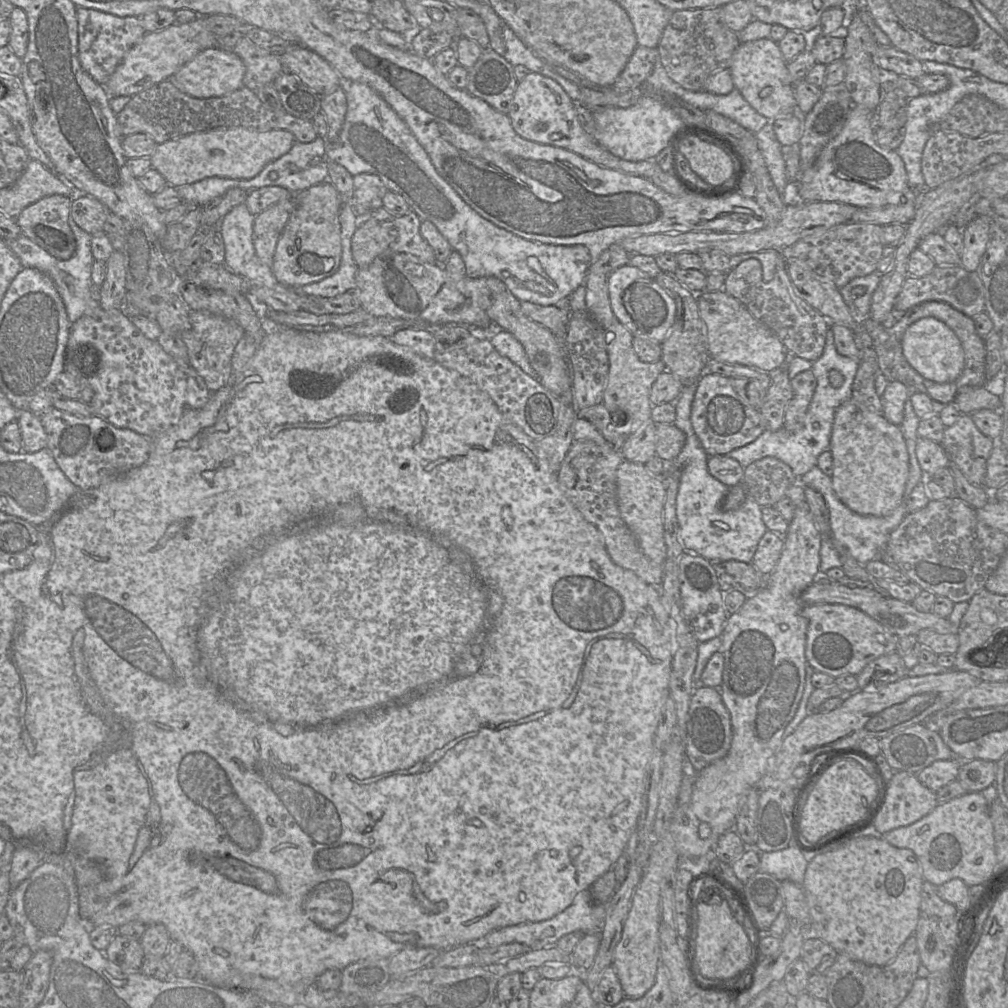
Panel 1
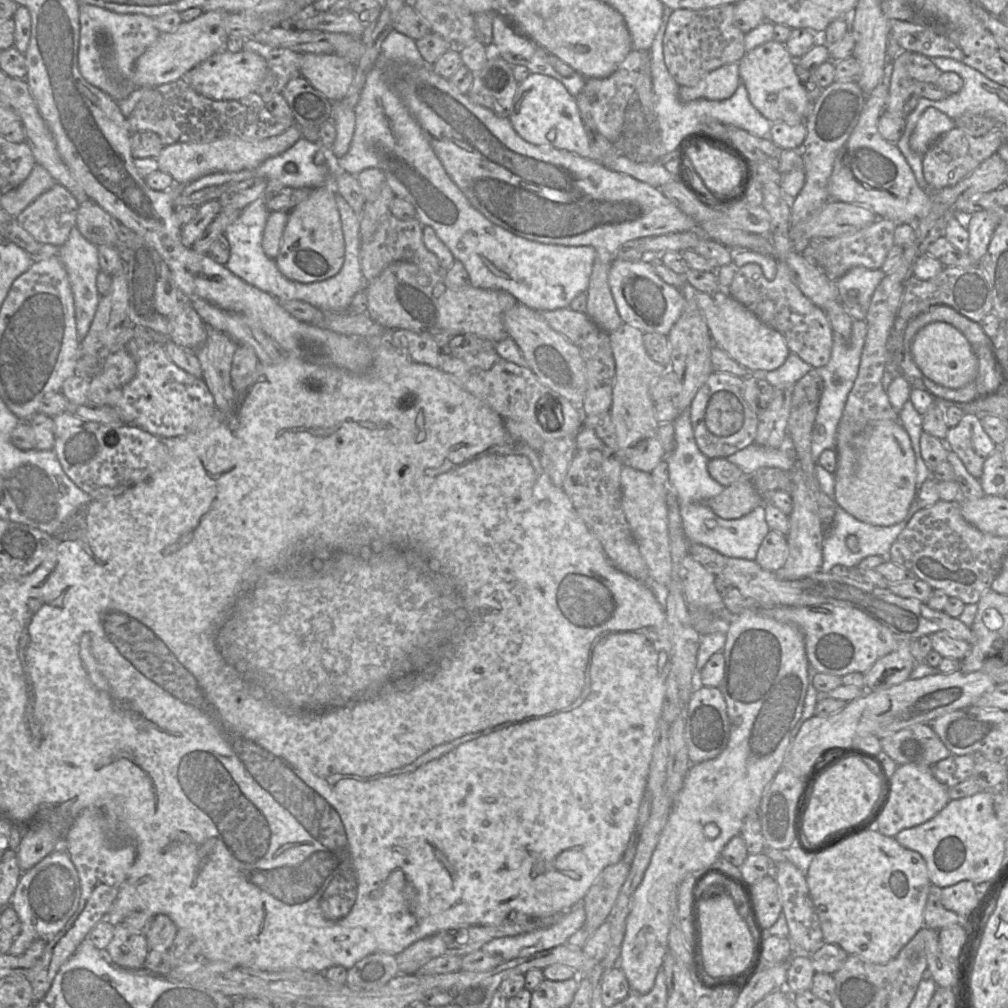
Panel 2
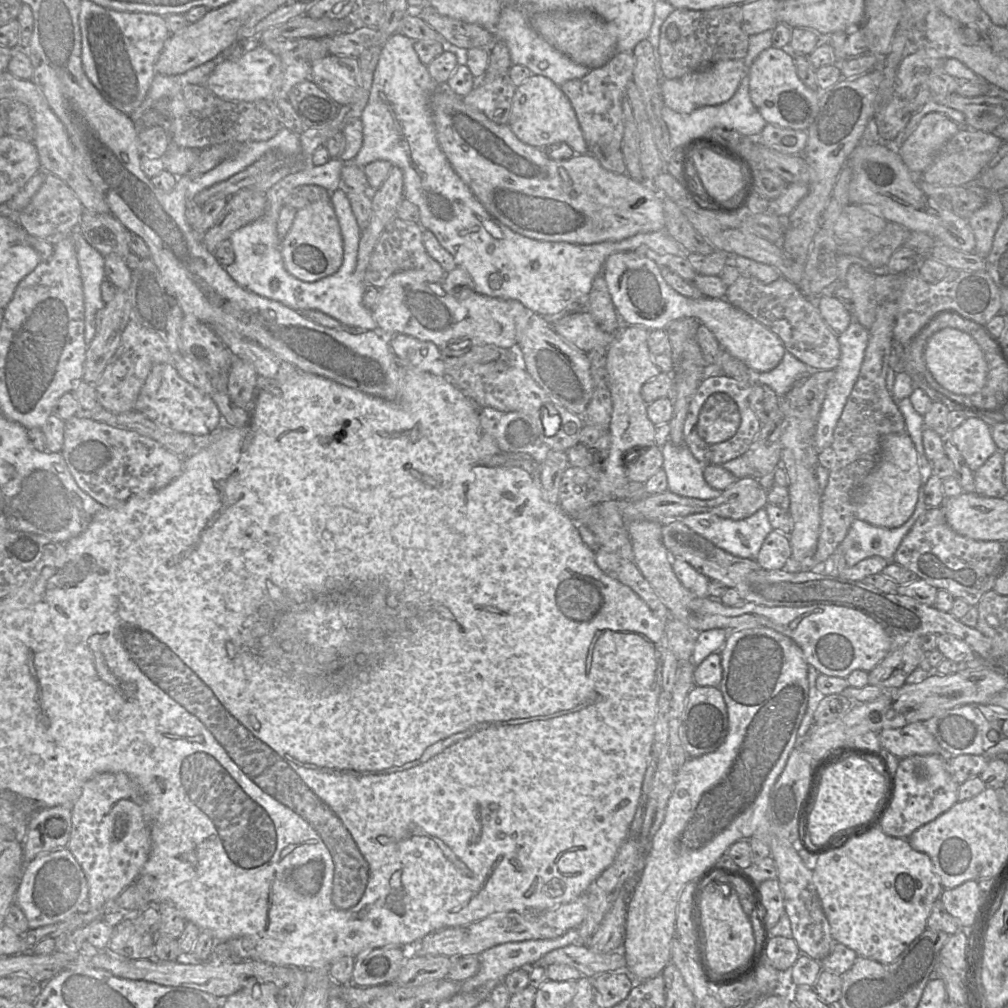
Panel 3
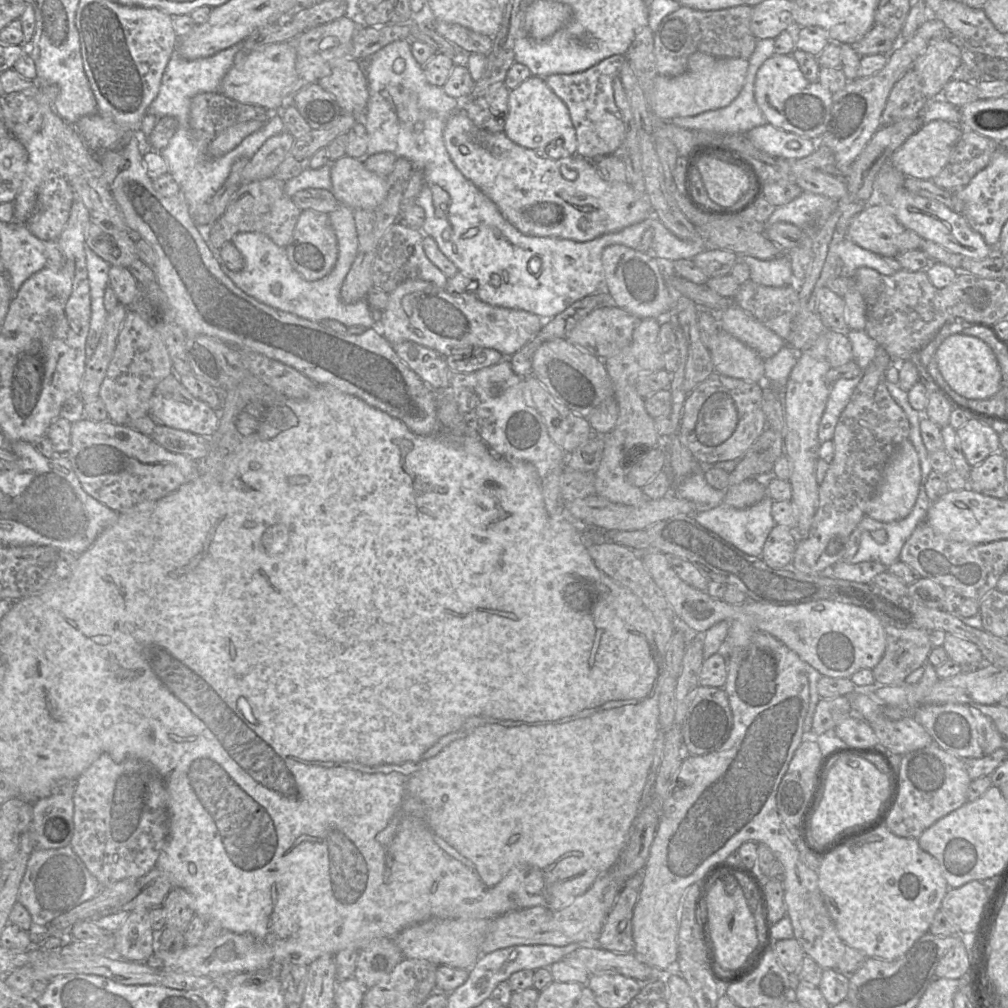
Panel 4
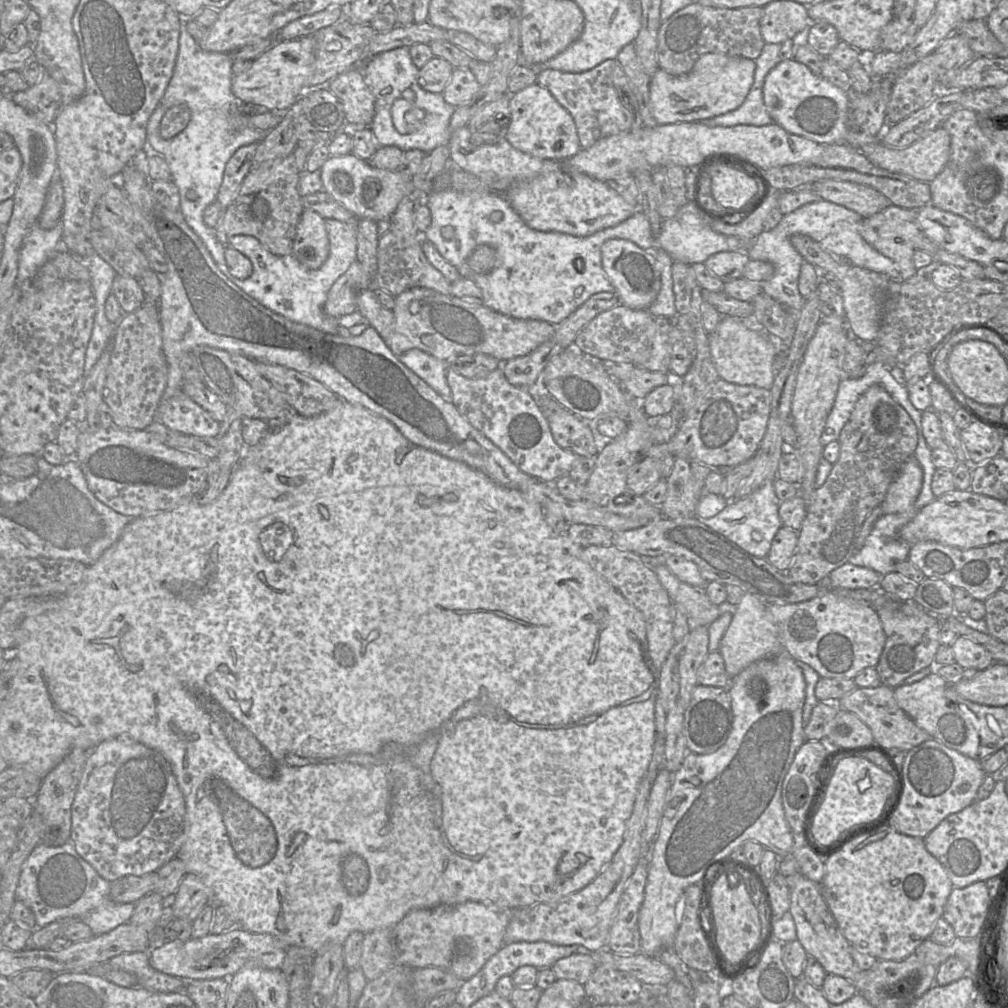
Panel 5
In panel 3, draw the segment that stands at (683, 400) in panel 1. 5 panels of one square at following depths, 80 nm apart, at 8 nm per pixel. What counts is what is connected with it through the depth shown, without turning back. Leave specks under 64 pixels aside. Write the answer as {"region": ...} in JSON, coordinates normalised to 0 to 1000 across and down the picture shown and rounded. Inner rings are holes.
{"region":[[[664,437],[656,444],[664,487],[696,496],[709,495],[717,489],[700,478],[698,466],[701,460],[692,456],[681,440],[670,441]],[[755,504],[742,514],[727,516],[706,509],[689,509],[678,513],[677,518],[711,543],[728,552],[750,556],[761,531],[767,526],[760,504]]]}

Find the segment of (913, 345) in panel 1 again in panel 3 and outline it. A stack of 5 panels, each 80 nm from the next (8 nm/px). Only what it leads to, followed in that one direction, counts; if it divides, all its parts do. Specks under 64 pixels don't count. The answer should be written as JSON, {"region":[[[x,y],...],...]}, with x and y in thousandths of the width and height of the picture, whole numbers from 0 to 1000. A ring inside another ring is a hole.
{"region":[[[937,325],[926,331],[917,348],[918,361],[928,377],[946,391],[964,392],[978,380],[979,360],[967,336],[946,325]]]}

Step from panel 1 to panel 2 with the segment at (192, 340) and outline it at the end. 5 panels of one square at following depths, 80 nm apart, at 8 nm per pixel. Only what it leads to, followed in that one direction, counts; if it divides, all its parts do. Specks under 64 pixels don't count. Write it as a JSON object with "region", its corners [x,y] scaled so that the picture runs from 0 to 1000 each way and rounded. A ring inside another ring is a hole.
{"region":[[[205,323],[203,339],[193,347],[203,378],[218,409],[229,406],[233,389],[229,382],[229,361],[236,341],[225,331]]]}

